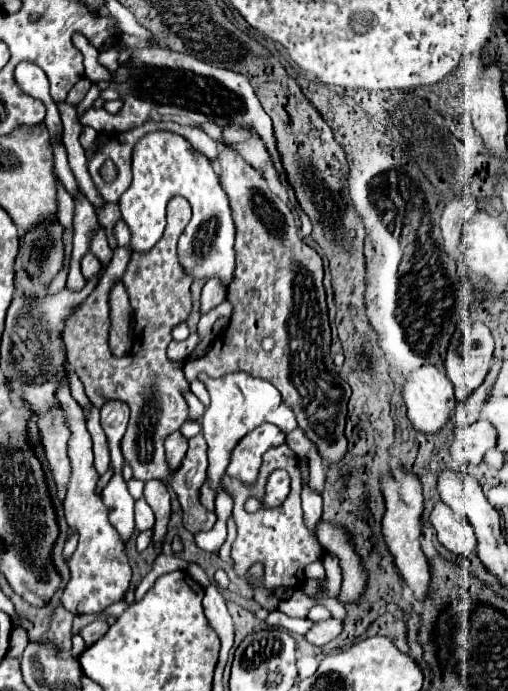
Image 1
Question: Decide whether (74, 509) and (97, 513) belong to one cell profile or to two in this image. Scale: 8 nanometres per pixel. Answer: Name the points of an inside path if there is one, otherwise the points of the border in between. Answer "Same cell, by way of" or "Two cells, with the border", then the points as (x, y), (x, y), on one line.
Same cell, by way of (87, 517)

